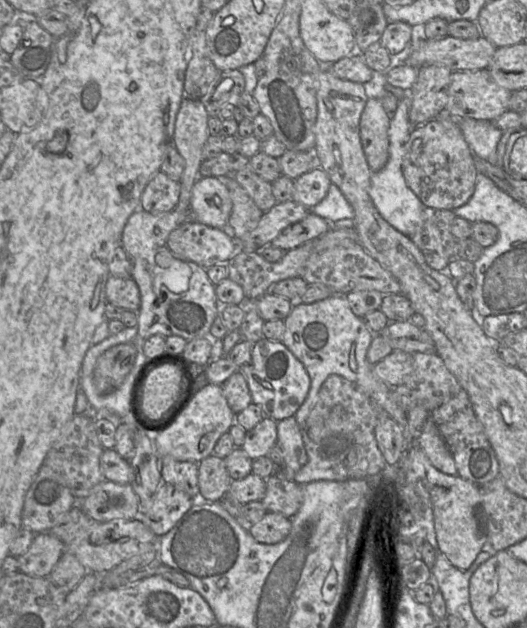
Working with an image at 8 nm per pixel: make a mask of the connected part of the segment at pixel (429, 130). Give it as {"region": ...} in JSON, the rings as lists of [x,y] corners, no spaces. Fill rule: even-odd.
{"region":[[[447,114],[412,128],[403,158],[403,176],[407,186],[425,207],[454,210],[473,195],[478,171],[474,154],[457,120]]]}

